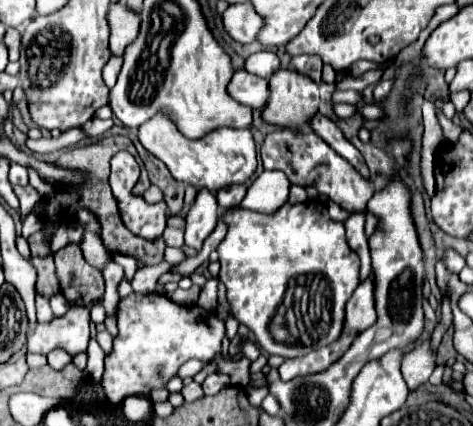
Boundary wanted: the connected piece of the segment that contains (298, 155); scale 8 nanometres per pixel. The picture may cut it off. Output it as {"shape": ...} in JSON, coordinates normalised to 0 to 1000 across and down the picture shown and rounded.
{"shape":[[[584,303],[584,308],[567,312],[554,336],[554,378],[558,378],[558,397],[600,401],[622,434],[638,434],[638,439],[660,434],[681,458],[693,458],[702,472],[710,472],[719,486],[727,486],[744,500],[727,519],[732,561],[736,561],[736,575],[761,599],[761,613],[765,613],[761,650],[774,655],[786,636],[778,556],[770,552],[774,472],[791,458],[782,420],[770,420],[727,369],[710,364],[710,354],[702,354],[702,345],[693,345],[693,336],[685,336],[685,326],[677,326],[660,303],[643,303],[643,308]]]}

